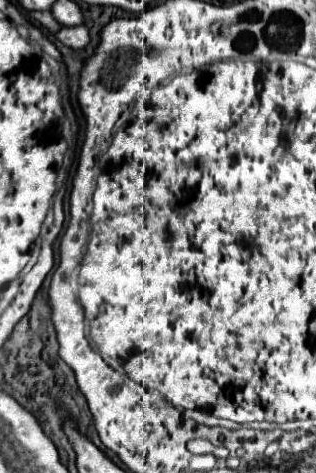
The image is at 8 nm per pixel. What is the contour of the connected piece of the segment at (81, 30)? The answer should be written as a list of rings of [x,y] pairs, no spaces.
[[[73,26],[73,28],[63,28],[57,38],[71,46],[71,48],[85,48],[89,42],[91,42],[91,36],[89,36],[89,28],[87,26]]]

